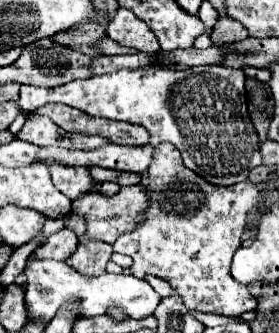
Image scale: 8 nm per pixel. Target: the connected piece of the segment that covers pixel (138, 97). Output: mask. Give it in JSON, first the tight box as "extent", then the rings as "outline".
{"extent":[18,64,262,186],"outline":[[[218,64],[186,70],[116,70],[58,88],[20,86],[18,104],[22,112],[32,114],[48,102],[60,102],[90,116],[142,124],[150,132],[150,144],[172,142],[182,152],[184,164],[190,170],[212,184],[230,186],[244,182],[250,170],[262,164],[258,134],[248,118],[244,80],[242,72],[232,72],[232,68]]]}

